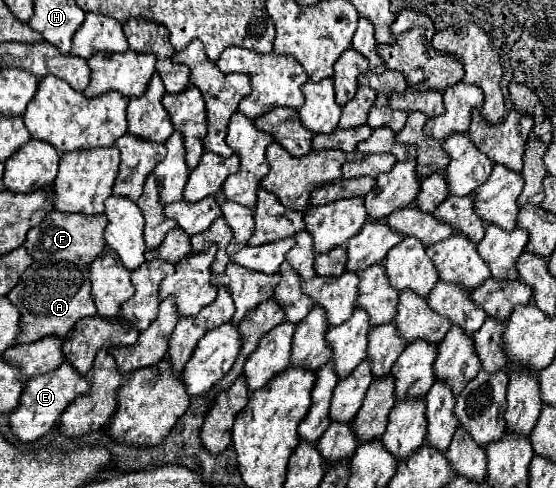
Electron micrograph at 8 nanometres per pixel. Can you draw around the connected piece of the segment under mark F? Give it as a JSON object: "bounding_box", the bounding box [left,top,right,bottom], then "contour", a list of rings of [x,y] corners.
{"bounding_box":[25,210,107,264],"contour":[[[53,210],[37,228],[29,230],[27,232],[27,240],[25,240],[25,246],[29,248],[31,256],[37,260],[37,262],[43,262],[43,260],[51,260],[51,262],[73,262],[73,264],[91,264],[101,252],[103,252],[103,246],[105,246],[105,240],[103,240],[103,230],[107,226],[107,216],[105,214],[75,214],[75,212],[59,212],[59,210]]]}

